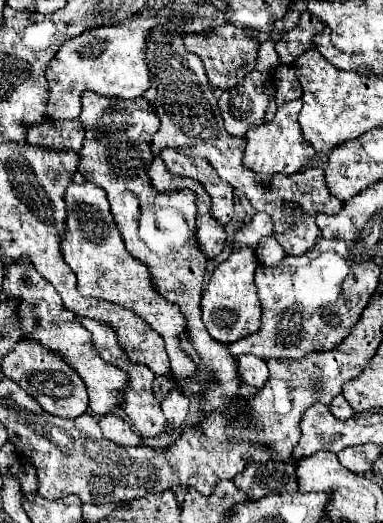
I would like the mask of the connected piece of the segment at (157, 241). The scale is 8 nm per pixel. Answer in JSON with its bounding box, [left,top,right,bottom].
[79,92,241,416]

